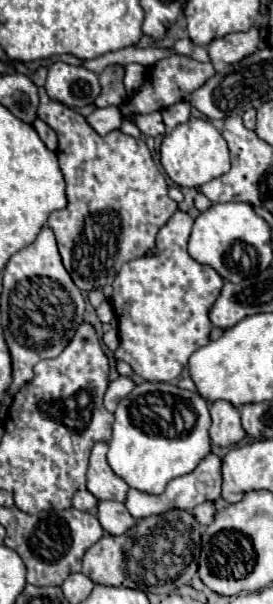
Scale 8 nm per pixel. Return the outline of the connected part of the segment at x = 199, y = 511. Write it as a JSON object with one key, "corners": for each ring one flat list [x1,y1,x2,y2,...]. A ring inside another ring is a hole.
{"corners":[[203,502,203,504,195,506,193,512,195,512,195,518,197,518,203,526,207,526,207,524,213,522,213,518,215,518,215,514,217,514,215,502]]}

